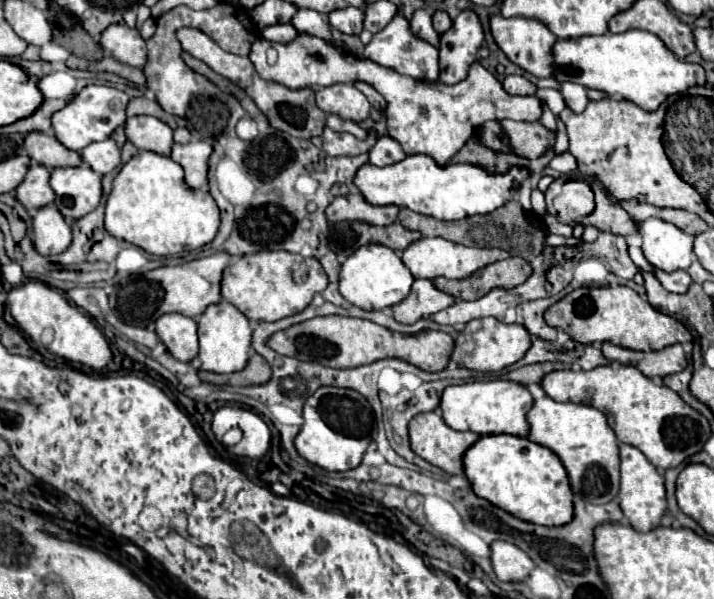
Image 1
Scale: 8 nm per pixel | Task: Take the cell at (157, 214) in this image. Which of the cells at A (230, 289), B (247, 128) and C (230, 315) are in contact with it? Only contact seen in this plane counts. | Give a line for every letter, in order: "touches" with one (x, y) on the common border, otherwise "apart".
A: apart
B: apart
C: apart

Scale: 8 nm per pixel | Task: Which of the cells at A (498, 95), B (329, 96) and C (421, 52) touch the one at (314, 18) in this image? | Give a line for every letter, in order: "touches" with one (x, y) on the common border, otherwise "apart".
A: touches (317, 36)
B: apart
C: apart

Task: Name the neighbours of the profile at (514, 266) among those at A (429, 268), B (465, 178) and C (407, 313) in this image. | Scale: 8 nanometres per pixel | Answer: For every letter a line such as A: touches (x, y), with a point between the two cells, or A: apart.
A: touches (472, 273)
B: apart
C: touches (444, 291)

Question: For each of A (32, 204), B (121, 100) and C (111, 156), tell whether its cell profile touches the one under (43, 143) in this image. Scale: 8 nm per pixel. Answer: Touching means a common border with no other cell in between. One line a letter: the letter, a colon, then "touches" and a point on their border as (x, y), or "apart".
A: touches (41, 164)
B: touches (64, 144)
C: touches (81, 157)

